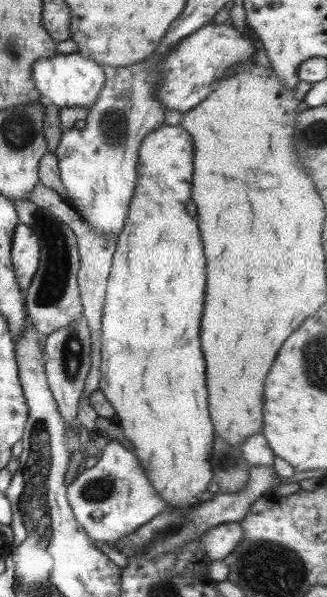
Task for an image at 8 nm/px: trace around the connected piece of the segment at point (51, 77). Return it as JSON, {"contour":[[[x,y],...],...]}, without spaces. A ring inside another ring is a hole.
{"contour":[[[57,52],[49,59],[35,60],[31,64],[30,77],[38,94],[47,103],[60,108],[81,106],[86,110],[92,106],[104,80],[102,67],[91,59],[77,55],[77,52],[67,53],[67,55],[61,55]]]}

